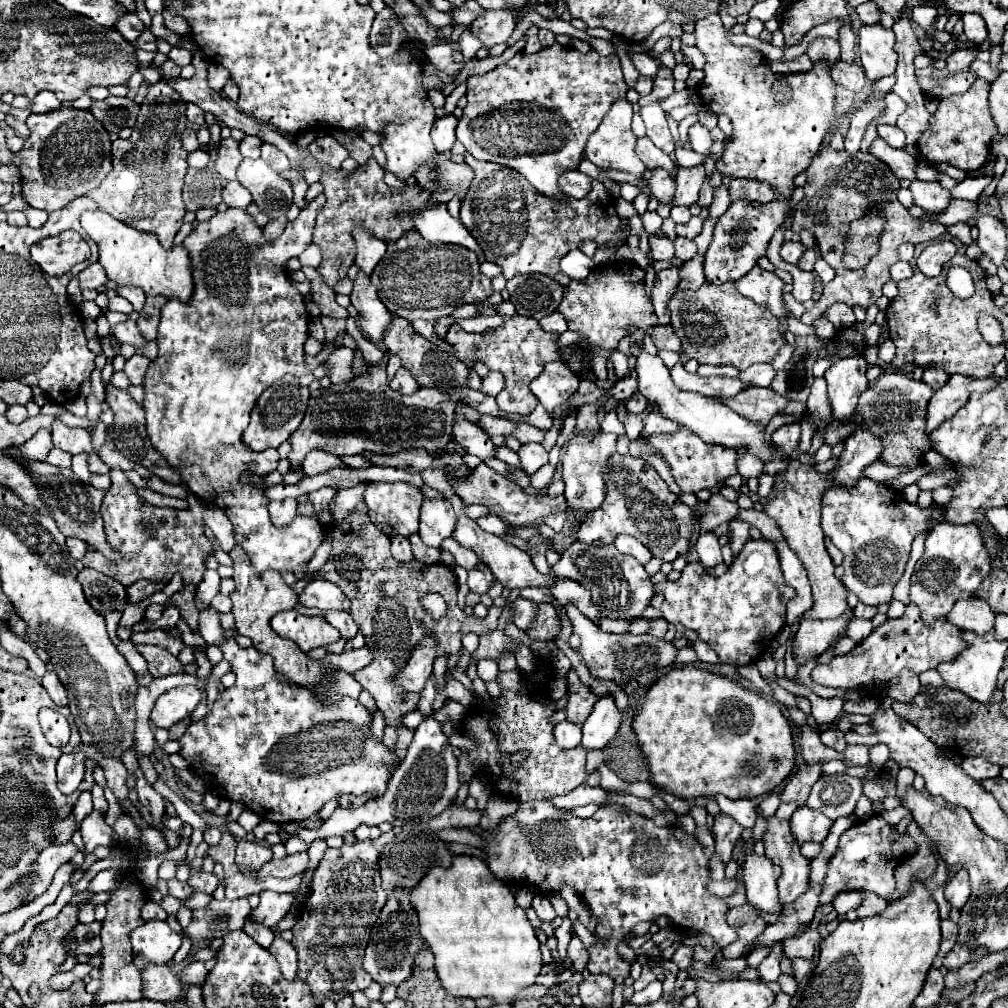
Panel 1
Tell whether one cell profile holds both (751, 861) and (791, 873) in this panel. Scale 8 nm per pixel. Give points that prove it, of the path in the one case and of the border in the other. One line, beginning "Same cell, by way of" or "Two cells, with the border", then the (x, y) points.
Two cells, with the border (765, 855), (769, 858), (769, 861), (772, 861), (781, 868), (777, 889), (783, 906)

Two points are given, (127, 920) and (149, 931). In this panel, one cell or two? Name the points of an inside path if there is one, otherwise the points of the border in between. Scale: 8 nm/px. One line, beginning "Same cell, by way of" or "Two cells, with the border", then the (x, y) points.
Two cells, with the border (140, 971), (134, 964), (129, 935), (132, 933), (132, 930), (142, 926), (145, 921)

